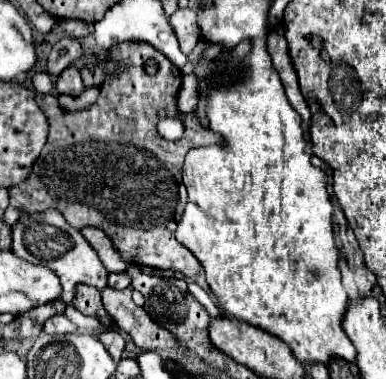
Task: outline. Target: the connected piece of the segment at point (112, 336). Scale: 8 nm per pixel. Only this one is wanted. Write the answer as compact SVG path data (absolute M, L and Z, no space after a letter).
M104 330L98 338L104 344L104 348L108 350L108 354L112 356L112 360L118 362L122 358L122 352L124 352L124 338L122 338L122 334L118 330Z

